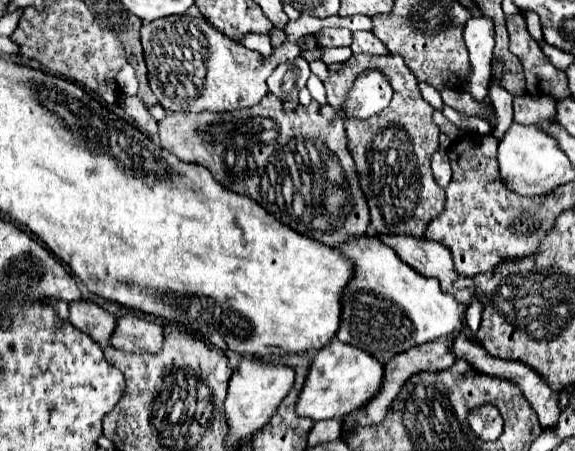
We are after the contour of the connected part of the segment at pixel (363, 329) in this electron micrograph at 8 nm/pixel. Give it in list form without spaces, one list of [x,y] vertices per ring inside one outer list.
[[[355,236],[353,240],[339,244],[339,250],[353,262],[353,276],[345,284],[341,298],[337,340],[357,346],[381,364],[387,364],[393,356],[411,346],[463,330],[465,306],[441,292],[437,280],[425,278],[409,268],[409,264],[405,264],[397,252],[377,236]]]

